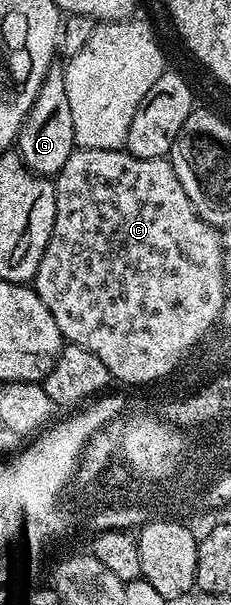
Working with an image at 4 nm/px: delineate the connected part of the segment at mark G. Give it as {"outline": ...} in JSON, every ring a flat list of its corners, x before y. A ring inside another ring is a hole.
{"outline":[[53,65,46,73,42,85,38,89,38,97,26,117,20,133,16,137,20,160,36,175,55,177,62,165,70,158,70,153,77,150,74,141,74,117,70,114,70,97,66,97,66,81,64,67]]}

